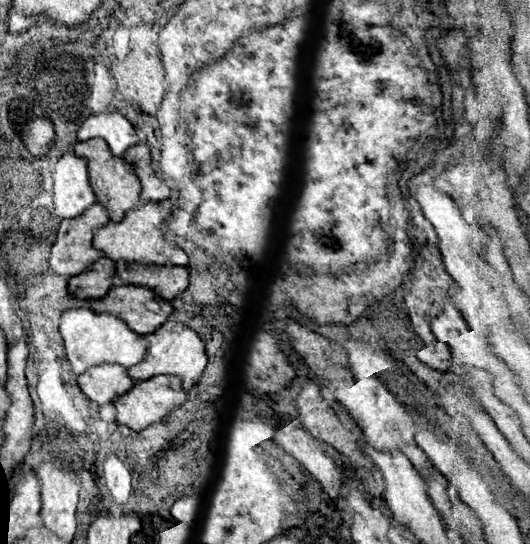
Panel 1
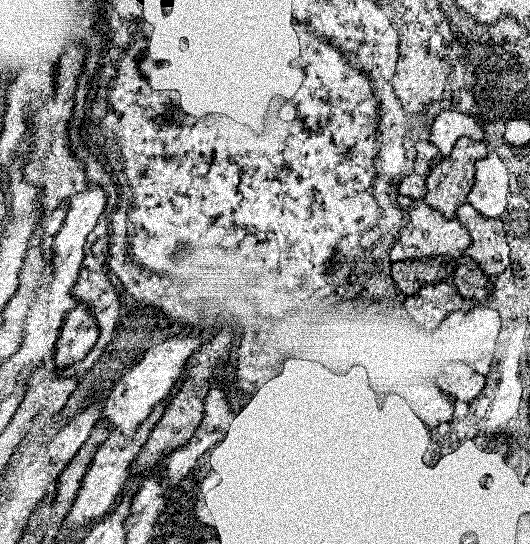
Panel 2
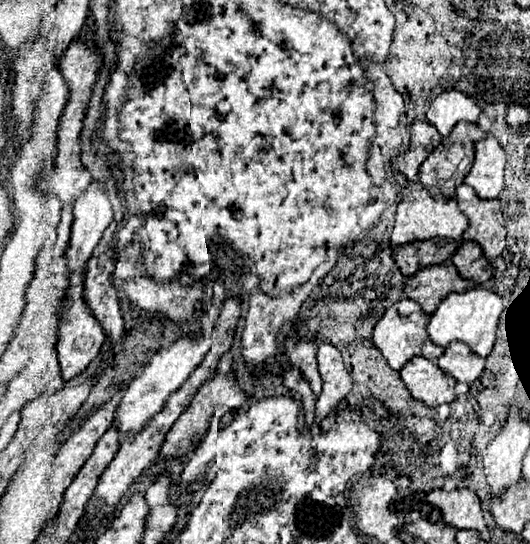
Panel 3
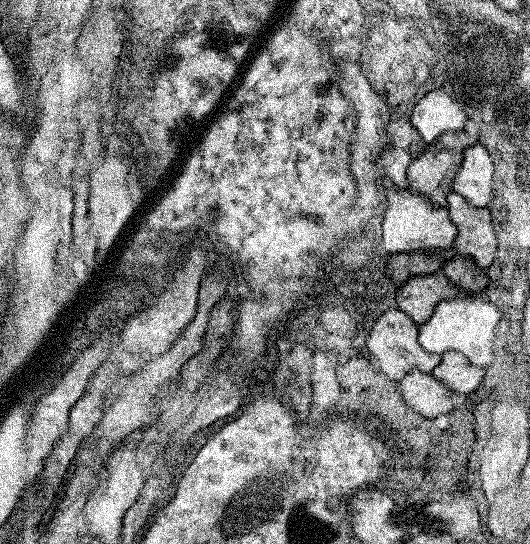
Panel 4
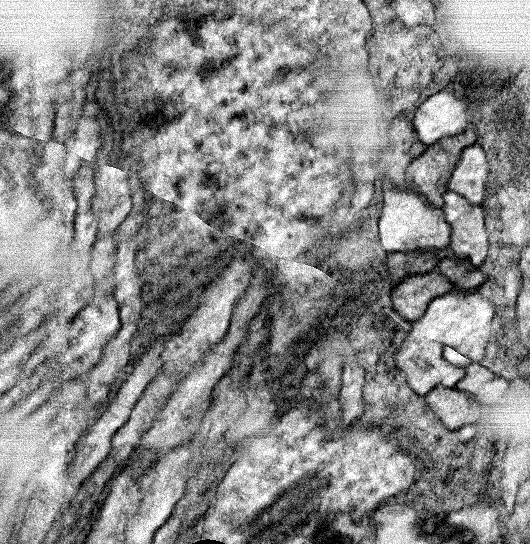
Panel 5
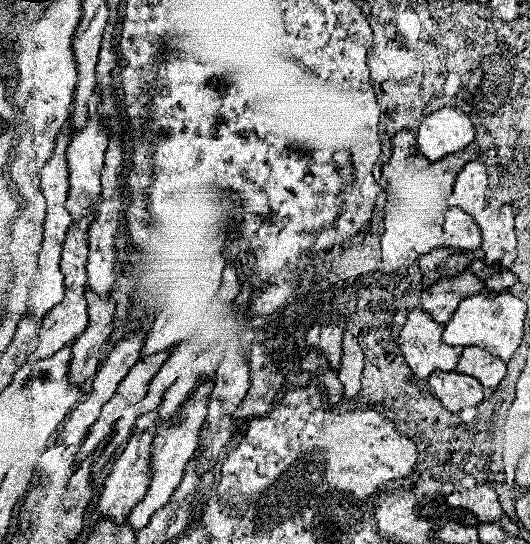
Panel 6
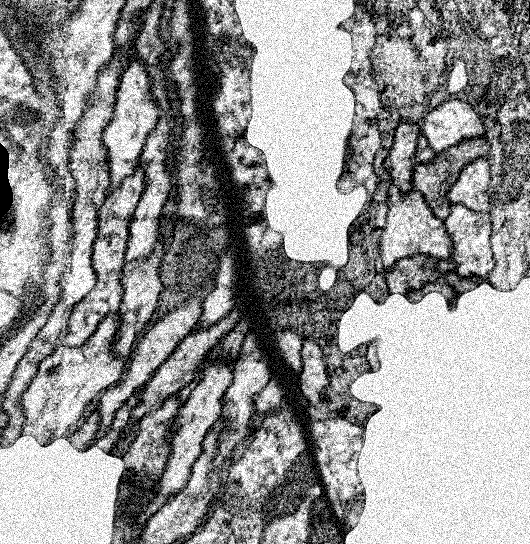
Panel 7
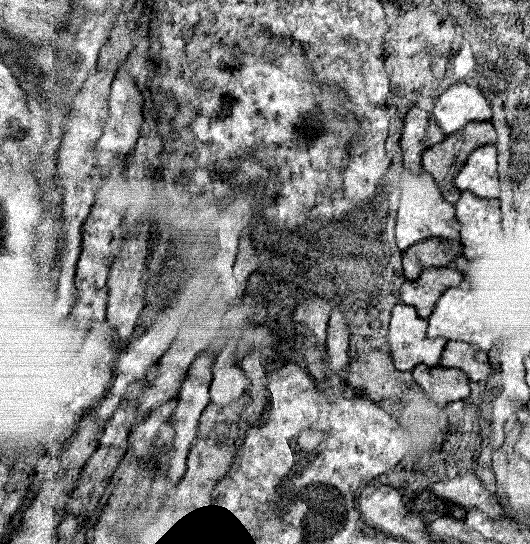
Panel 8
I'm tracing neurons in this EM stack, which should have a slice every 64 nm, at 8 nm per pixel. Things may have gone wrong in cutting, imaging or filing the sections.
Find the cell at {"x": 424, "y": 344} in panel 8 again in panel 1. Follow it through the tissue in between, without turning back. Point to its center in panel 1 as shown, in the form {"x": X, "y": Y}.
{"x": 175, "y": 350}

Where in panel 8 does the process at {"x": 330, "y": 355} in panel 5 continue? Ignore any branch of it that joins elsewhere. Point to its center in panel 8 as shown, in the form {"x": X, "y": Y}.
{"x": 315, "y": 314}

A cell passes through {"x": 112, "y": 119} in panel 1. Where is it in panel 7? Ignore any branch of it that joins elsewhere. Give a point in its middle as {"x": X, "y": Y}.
{"x": 452, "y": 122}

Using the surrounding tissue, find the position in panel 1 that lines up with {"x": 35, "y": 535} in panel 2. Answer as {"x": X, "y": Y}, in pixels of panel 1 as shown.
{"x": 468, "y": 537}

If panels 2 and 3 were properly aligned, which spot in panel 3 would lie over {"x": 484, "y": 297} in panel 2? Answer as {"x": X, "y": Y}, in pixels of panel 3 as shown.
{"x": 483, "y": 280}

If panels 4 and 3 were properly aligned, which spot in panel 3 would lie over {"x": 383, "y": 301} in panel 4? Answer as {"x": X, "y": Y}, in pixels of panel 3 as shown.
{"x": 393, "y": 292}

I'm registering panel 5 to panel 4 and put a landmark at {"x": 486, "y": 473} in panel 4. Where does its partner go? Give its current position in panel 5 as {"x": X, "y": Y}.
{"x": 506, "y": 485}

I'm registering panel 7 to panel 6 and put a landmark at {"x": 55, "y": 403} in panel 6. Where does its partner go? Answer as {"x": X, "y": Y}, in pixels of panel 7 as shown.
{"x": 82, "y": 392}

